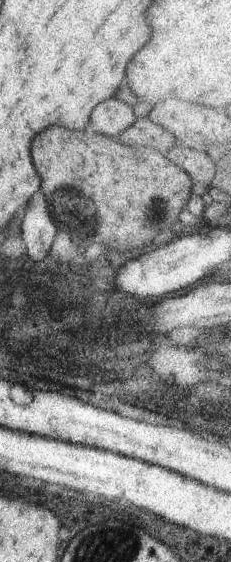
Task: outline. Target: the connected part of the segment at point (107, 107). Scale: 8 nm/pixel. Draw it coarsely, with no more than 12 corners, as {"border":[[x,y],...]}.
{"border":[[112,97],[90,113],[96,133],[112,135],[132,125],[130,105]]}

